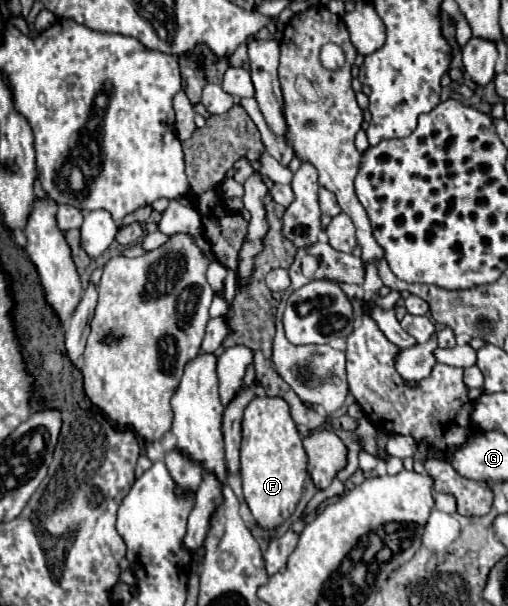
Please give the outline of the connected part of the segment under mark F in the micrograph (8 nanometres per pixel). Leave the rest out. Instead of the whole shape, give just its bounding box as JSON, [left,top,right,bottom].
[241,396,307,528]

